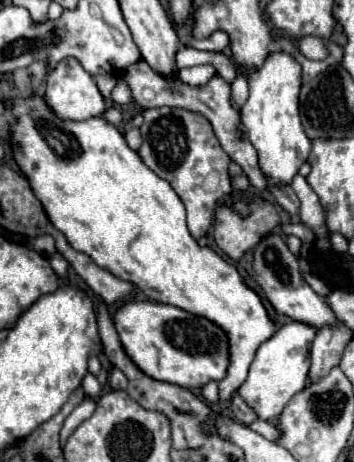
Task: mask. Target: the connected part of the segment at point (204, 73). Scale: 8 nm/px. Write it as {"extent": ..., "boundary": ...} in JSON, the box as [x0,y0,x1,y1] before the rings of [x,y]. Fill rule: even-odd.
{"extent":[180,63,216,85],"boundary":[[[210,63],[180,69],[180,81],[188,83],[188,85],[206,85],[206,81],[210,81],[210,77],[214,77],[214,75],[216,75],[216,69]]]}

